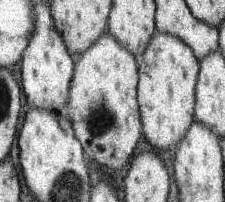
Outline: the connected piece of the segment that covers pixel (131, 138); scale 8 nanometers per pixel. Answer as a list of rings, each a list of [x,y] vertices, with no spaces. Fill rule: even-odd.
[[[108,32],[78,55],[75,61],[72,91],[64,113],[73,123],[73,130],[85,147],[87,160],[100,164],[108,172],[118,172],[130,162],[142,138],[143,122],[136,100],[139,68],[136,68],[134,54]]]

